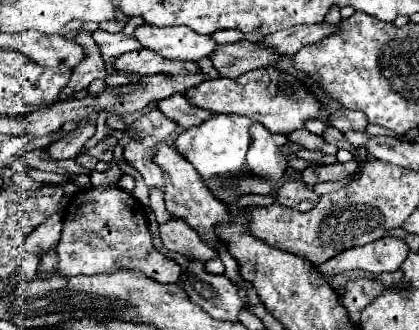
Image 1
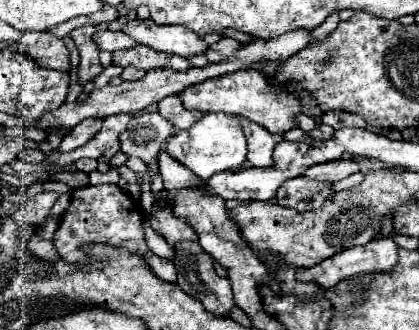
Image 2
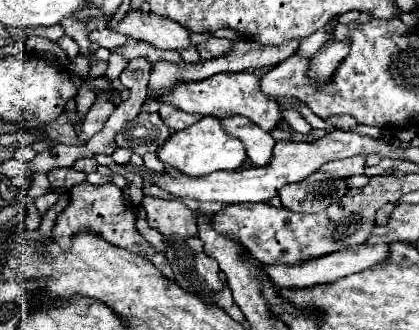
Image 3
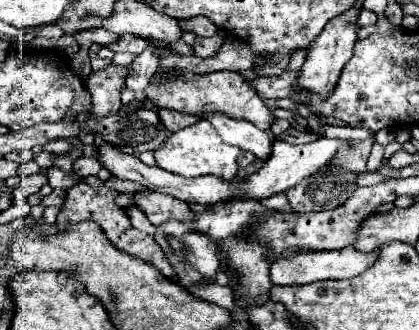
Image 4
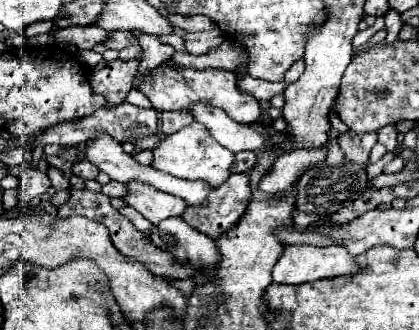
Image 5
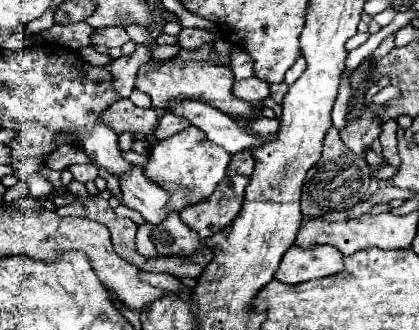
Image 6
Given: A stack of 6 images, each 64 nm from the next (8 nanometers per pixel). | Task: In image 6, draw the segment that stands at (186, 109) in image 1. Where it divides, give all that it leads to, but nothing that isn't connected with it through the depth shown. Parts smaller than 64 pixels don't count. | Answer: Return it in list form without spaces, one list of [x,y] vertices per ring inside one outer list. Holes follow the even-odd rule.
[[[164,112],[162,118],[160,118],[160,122],[158,122],[158,126],[156,126],[154,138],[156,138],[156,140],[170,138],[170,136],[178,134],[180,130],[184,130],[184,128],[188,128],[188,126],[190,126],[190,124],[188,124],[186,118],[178,118],[178,116],[170,114],[170,112]]]

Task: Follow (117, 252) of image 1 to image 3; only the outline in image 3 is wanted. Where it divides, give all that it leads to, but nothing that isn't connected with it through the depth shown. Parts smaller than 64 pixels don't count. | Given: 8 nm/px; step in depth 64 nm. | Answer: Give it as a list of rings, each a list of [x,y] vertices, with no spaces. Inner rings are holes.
[[[82,182],[74,188],[68,190],[68,206],[66,210],[56,218],[56,224],[52,228],[54,232],[54,240],[68,252],[70,250],[70,242],[72,242],[72,232],[80,230],[80,228],[92,228],[94,232],[98,232],[106,242],[118,246],[118,248],[124,248],[124,250],[130,250],[130,252],[146,252],[146,258],[168,278],[168,280],[174,280],[174,272],[166,260],[164,254],[160,254],[150,242],[144,240],[144,236],[136,230],[136,216],[134,216],[134,210],[132,206],[128,206],[124,202],[124,196],[122,196],[122,190],[116,188],[114,184],[104,184],[104,186],[92,186],[88,182]]]

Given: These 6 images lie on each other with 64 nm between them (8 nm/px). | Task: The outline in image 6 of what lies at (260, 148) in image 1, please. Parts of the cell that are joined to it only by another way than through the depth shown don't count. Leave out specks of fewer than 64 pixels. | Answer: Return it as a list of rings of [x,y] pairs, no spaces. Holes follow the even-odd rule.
[[[176,100],[176,104],[172,104],[168,112],[186,118],[192,126],[200,128],[208,136],[208,140],[216,142],[230,154],[256,148],[260,144],[258,136],[248,134],[230,116],[224,116],[224,112],[200,100]]]

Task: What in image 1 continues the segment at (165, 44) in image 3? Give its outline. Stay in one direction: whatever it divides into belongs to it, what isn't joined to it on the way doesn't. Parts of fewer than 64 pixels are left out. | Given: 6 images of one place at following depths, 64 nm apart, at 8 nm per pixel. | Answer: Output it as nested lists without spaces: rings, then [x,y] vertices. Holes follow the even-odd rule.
[[[142,24],[134,30],[134,38],[140,40],[144,48],[150,48],[170,60],[200,60],[210,56],[218,46],[210,36],[192,32],[190,28],[156,28],[152,24]]]

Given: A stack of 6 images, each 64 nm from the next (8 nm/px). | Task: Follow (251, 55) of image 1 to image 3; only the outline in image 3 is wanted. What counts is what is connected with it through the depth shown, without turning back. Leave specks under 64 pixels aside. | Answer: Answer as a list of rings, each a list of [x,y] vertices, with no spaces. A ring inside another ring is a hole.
[[[210,36],[204,44],[196,44],[196,50],[198,50],[198,54],[200,54],[202,60],[222,56],[224,52],[228,52],[228,48],[232,48],[230,40],[226,40],[226,38],[214,38],[214,36]]]

